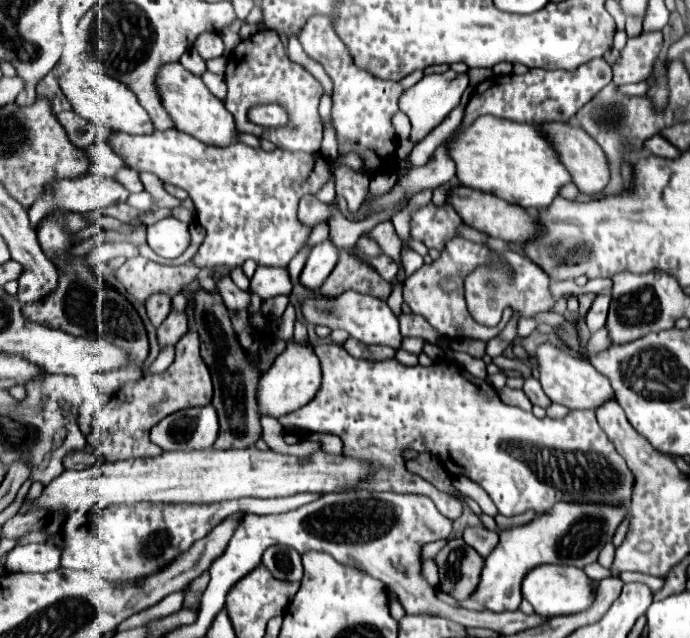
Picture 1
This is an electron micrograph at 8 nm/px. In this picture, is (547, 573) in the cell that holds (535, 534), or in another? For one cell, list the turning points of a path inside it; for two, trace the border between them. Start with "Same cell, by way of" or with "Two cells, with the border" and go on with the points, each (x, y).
Two cells, with the border (523, 599), (521, 595), (521, 581), (525, 578), (525, 573), (528, 573), (536, 566), (541, 566), (542, 564), (565, 564), (584, 569)

